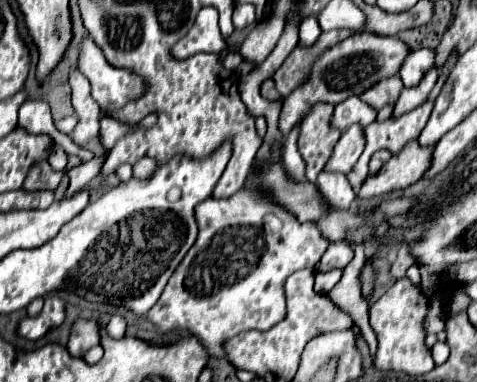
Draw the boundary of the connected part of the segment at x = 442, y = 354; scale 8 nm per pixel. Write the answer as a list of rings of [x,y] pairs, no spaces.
[[[438,341],[430,351],[432,351],[432,357],[434,357],[436,365],[442,365],[442,363],[448,359],[448,353],[450,353],[448,345],[446,345],[446,343],[442,343],[442,341]]]

